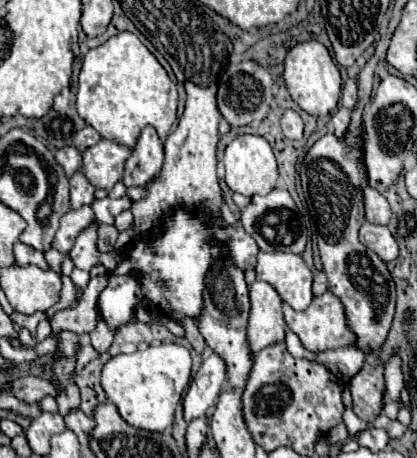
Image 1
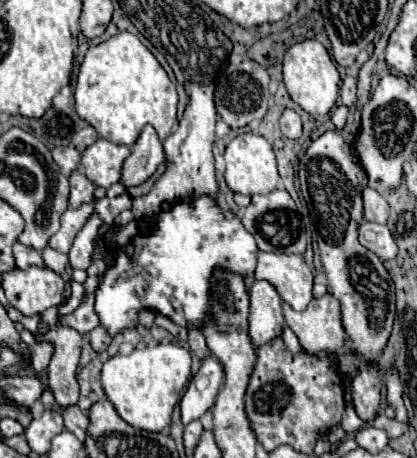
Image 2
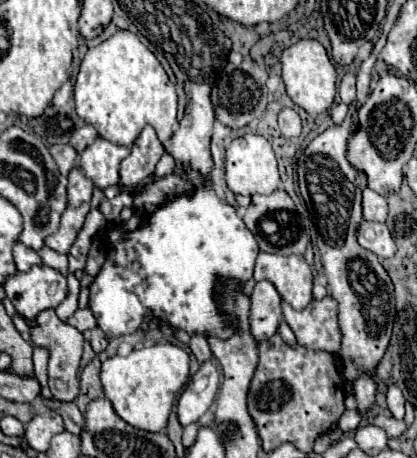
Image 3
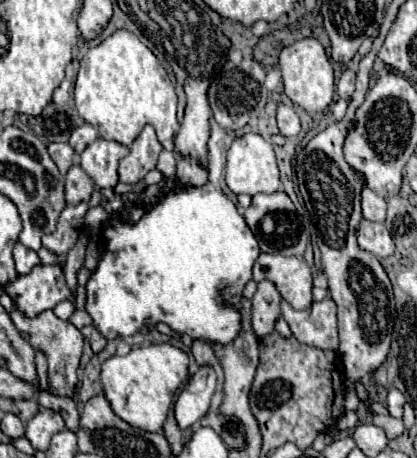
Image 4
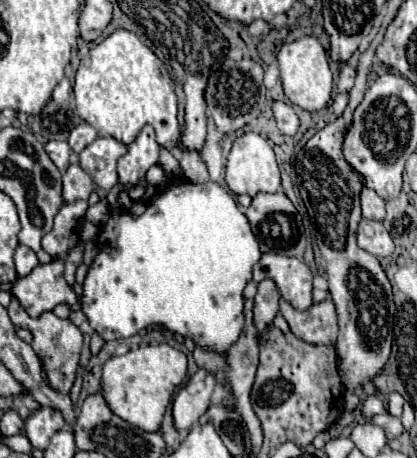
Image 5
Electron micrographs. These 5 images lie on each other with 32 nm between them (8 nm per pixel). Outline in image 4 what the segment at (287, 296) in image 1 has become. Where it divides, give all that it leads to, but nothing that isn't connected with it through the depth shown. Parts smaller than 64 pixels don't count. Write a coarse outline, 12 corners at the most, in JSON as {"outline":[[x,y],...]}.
{"outline":[[262,254],[254,280],[272,280],[296,310],[312,304],[312,270],[300,258]]}

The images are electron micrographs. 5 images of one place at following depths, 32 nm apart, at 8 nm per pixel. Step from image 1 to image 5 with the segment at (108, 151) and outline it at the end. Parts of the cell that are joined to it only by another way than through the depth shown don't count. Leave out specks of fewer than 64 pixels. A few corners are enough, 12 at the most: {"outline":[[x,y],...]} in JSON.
{"outline":[[96,138],[80,152],[80,166],[96,186],[118,184],[116,162],[126,146]]}

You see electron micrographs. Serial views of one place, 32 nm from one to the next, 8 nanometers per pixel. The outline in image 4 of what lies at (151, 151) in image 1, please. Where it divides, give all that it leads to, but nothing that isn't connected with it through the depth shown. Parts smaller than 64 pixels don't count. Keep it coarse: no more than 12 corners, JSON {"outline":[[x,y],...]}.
{"outline":[[146,126],[118,166],[120,182],[138,184],[162,146]]}

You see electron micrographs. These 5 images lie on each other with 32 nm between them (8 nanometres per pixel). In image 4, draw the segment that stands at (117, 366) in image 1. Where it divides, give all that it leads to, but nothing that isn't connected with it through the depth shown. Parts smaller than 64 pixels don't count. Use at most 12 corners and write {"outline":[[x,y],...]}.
{"outline":[[170,344],[102,364],[114,414],[162,432],[186,382],[188,356]]}

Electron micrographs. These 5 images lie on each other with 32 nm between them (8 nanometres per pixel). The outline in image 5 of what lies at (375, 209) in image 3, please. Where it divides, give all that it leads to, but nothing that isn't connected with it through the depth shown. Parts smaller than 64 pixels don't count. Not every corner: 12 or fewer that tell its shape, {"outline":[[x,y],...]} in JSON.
{"outline":[[362,188],[362,218],[384,220],[384,200]]}

